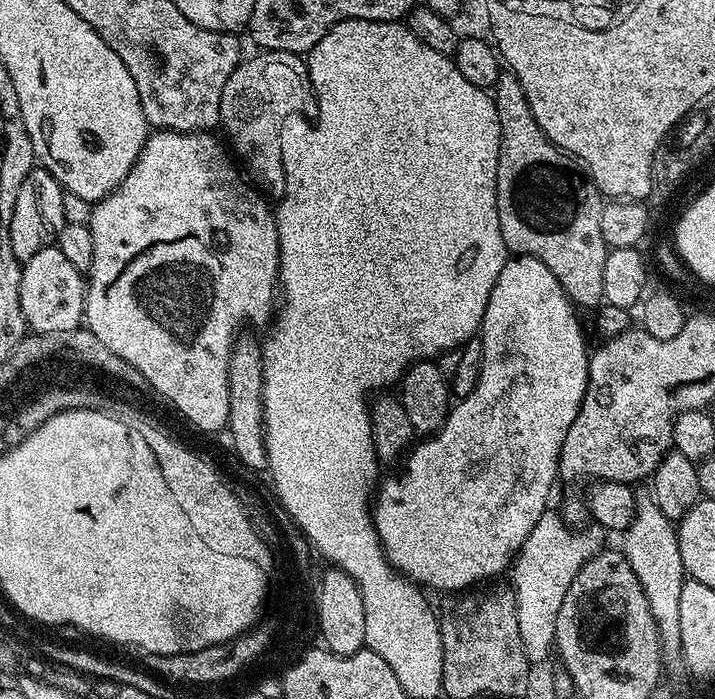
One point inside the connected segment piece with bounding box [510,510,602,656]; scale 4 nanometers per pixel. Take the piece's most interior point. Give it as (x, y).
(541, 573)

